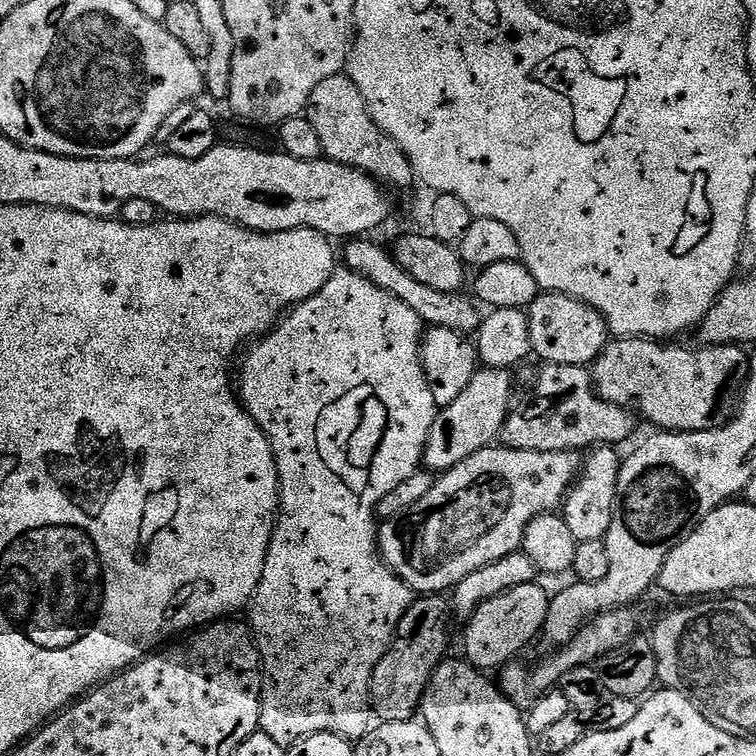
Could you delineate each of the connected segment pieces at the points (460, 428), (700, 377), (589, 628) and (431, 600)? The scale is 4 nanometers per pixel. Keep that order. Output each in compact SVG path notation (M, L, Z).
M481 367L455 402L437 411L424 447L423 467L427 471L433 474L449 472L454 466L466 462L466 458L497 443L514 403L512 375L511 371L503 368Z
M616 338L609 342L591 365L592 383L600 399L631 410L649 420L653 429L665 432L701 432L727 424L748 382L749 353L738 344L709 344L683 348L680 342L657 342L652 338Z
M631 607L615 608L612 612L604 612L596 619L585 624L575 638L567 646L559 649L560 656L552 656L545 664L540 664L537 668L523 668L520 662L509 662L504 665L499 673L499 687L505 696L517 706L531 706L535 700L544 693L549 692L551 688L559 685L562 674L574 670L583 664L591 665L593 662L605 656L608 652L613 652L616 648L623 648L629 640L637 635L636 616L632 613Z
M424 594L413 599L406 614L402 614L402 622L398 622L392 644L372 671L368 695L377 721L385 724L406 722L419 713L424 692L432 681L432 673L449 655L448 639L452 636L452 620L454 613L447 595Z

